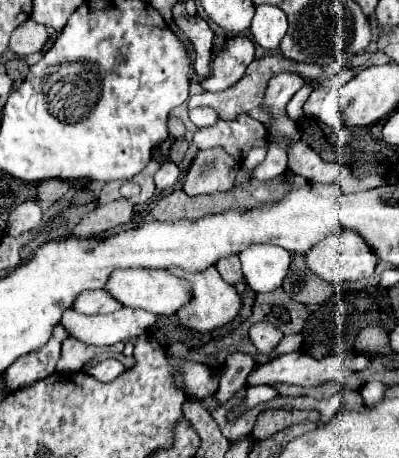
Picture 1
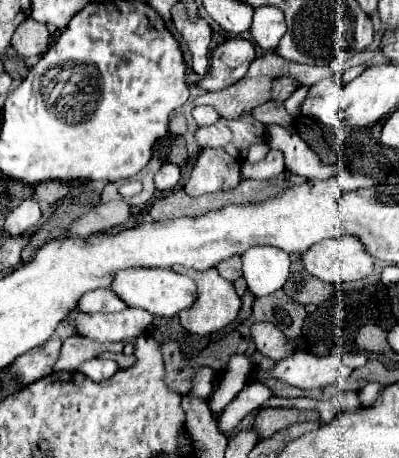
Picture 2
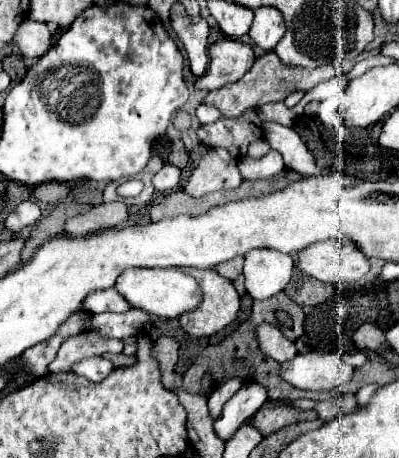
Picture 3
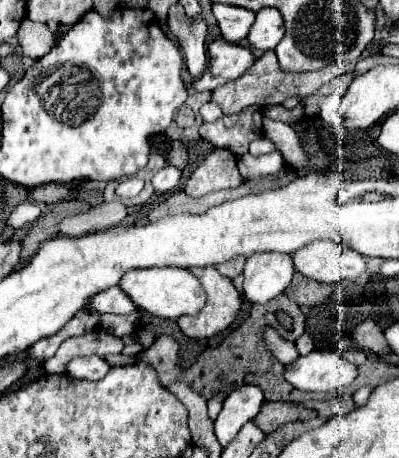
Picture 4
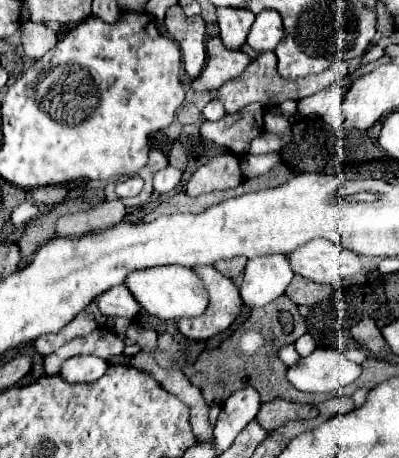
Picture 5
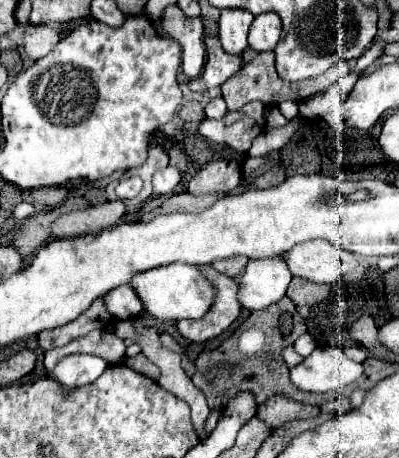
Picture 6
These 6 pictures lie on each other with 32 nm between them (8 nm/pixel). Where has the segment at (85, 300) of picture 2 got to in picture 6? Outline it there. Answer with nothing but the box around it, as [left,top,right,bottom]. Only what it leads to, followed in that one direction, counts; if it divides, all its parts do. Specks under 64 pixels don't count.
[104,284,144,320]

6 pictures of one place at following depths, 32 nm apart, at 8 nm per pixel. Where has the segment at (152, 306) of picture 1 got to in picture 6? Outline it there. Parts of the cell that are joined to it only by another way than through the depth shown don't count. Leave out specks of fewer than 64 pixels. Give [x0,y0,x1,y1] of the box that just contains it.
[130,262,214,320]

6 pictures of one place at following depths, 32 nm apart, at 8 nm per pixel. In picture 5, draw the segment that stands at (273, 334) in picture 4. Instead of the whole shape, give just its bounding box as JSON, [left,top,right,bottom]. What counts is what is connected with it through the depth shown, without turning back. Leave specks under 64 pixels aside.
[278,344,300,366]

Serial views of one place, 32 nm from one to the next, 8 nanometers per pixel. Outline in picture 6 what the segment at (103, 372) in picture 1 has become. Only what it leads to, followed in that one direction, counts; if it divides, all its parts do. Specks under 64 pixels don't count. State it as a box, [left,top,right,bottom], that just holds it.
[48,354,108,388]

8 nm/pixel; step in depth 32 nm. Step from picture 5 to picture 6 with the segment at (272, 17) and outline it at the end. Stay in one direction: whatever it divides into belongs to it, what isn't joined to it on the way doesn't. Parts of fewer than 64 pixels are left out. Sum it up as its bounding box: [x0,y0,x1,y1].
[248,12,282,52]

